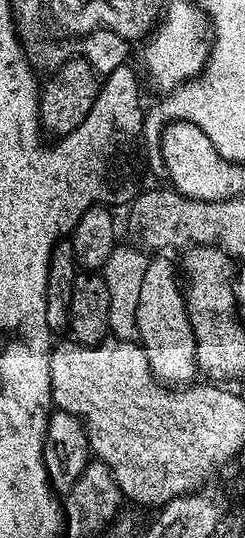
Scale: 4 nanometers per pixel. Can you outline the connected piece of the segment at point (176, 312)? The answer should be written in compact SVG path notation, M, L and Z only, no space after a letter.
M155 256L143 266L143 279L133 301L133 323L136 326L136 335L144 350L147 359L156 375L172 387L179 388L184 384L196 381L197 367L195 365L195 333L189 324L187 315L187 299L181 289L181 282L175 279L175 266L170 262L170 257Z

